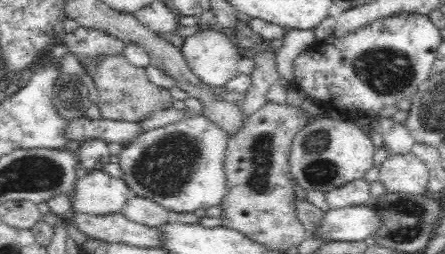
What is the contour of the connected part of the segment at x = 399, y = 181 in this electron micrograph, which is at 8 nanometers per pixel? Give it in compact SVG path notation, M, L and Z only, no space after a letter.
M412 153L392 154L381 164L379 178L389 193L423 194L428 189L427 166Z

